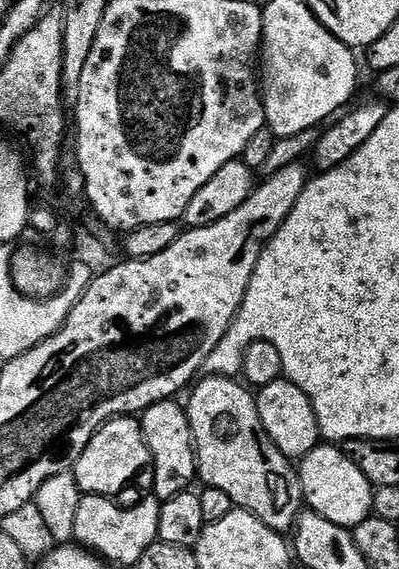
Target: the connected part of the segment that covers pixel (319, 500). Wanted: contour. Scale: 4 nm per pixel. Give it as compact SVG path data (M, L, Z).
M338 445L314 446L298 463L297 469L304 503L324 522L354 528L372 517L371 482L365 480L365 472L361 472L361 468L357 468L357 464L353 464L353 460L349 460L349 456L345 456Z

